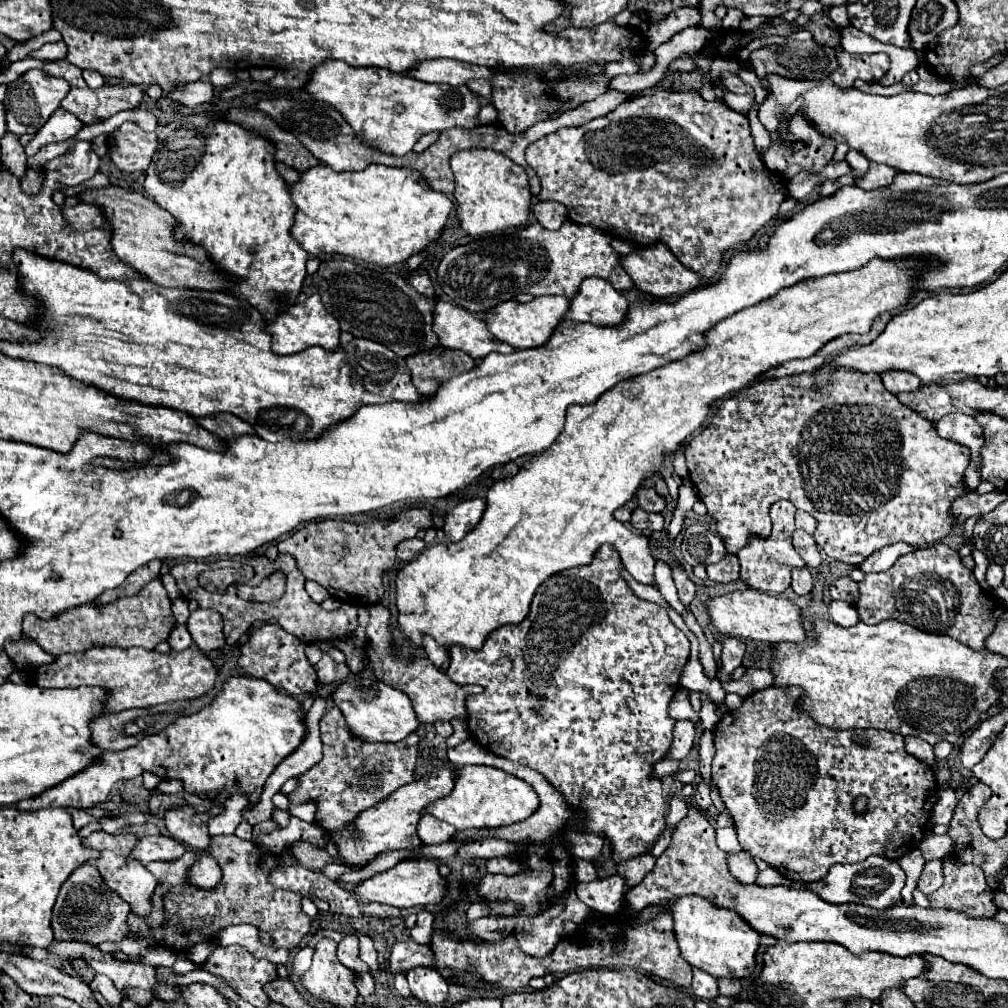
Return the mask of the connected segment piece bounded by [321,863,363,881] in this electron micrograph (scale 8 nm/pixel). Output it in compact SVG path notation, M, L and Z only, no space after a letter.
M331 863L329 865L327 865L326 867L324 867L321 870L321 873L325 876L327 876L328 878L330 878L333 881L337 881L339 879L339 876L345 874L345 872L358 872L362 869L362 866L352 866L352 867L347 867L344 865L339 865L337 863Z

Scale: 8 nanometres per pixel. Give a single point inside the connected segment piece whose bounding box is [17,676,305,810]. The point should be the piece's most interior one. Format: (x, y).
(235, 743)

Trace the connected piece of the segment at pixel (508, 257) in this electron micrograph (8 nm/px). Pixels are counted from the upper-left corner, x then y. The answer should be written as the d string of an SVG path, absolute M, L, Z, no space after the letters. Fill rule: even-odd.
M565 220L563 226L553 232L545 230L539 222L533 222L531 226L513 228L513 230L475 238L469 244L453 248L449 254L443 256L443 260L437 266L437 282L443 290L443 294L455 306L461 306L463 310L469 310L473 314L483 314L501 302L513 300L523 288L533 288L533 296L559 294L559 296L565 296L571 300L577 294L581 282L589 276L605 278L619 292L635 288L633 280L629 278L629 274L623 270L623 266L619 262L619 254L611 248L611 236L593 226L581 226L571 220ZM519 280L525 280L525 284L521 286Z

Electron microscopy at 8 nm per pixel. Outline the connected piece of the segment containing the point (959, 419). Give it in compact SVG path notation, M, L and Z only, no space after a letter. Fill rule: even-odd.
M955 412L955 414L947 414L943 416L937 424L937 432L941 438L949 438L955 440L959 444L965 444L971 450L971 462L967 466L965 472L965 484L969 490L975 490L981 482L981 446L983 442L983 430L977 424L977 420L973 416Z

